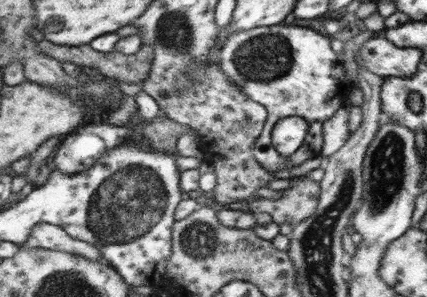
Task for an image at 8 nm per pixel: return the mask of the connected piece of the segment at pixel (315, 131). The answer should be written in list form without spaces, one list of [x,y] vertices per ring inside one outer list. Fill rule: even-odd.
[[[288,20],[233,32],[220,49],[221,65],[233,84],[240,86],[268,111],[266,125],[254,149],[257,162],[266,171],[290,170],[291,165],[302,164],[322,154],[322,126],[345,105],[354,87],[345,75],[341,58],[331,47],[331,36],[304,26],[291,26]],[[293,116],[305,119],[309,123],[309,132],[298,151],[282,157],[273,147],[272,129],[277,121]]]

